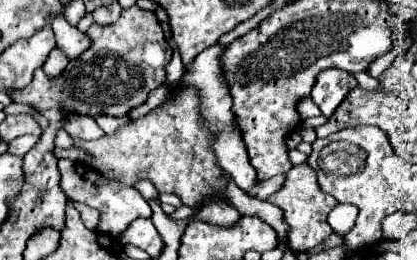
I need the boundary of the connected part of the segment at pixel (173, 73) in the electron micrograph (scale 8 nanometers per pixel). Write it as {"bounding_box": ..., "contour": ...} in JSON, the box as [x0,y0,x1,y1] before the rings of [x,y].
{"bounding_box":[165,40,185,84],"contour":[[[169,40],[169,46],[173,50],[173,56],[171,56],[171,62],[169,66],[165,66],[165,74],[167,74],[167,84],[179,84],[181,82],[181,76],[185,72],[183,64],[181,64],[181,56],[179,56],[179,50],[177,50],[177,44],[173,40]]]}

